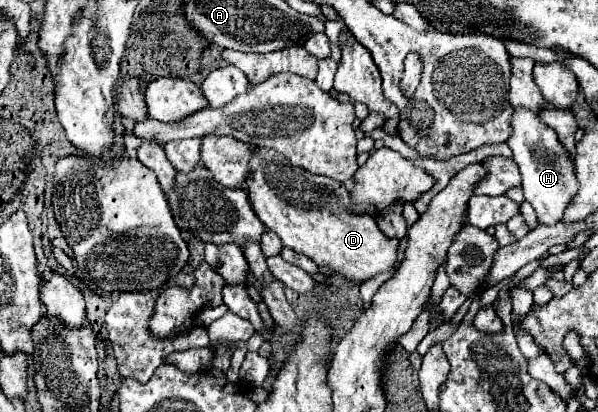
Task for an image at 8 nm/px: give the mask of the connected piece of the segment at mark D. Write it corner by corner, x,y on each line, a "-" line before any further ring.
261,147
253,149
247,191
257,217
279,235
283,247
307,255
317,265
343,275
347,281
361,285
379,273
397,269
399,239
387,237
377,227
373,215
353,215
351,195
341,181
293,167
277,151

